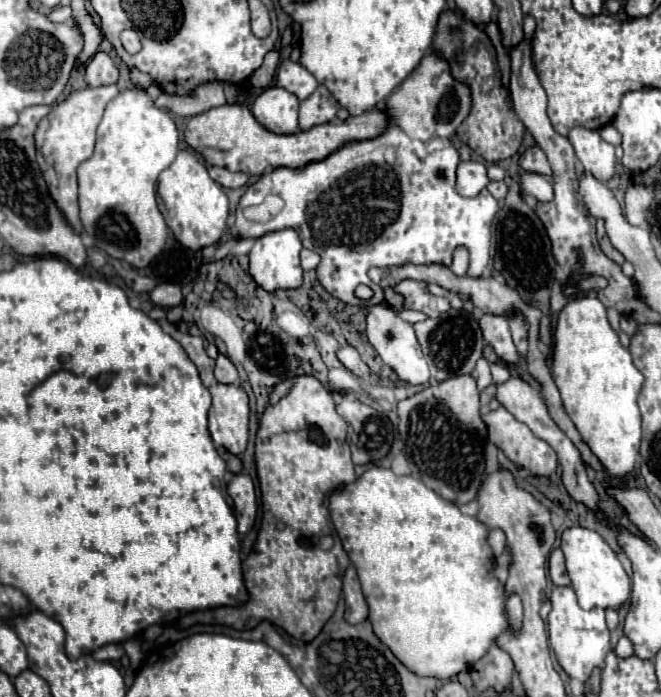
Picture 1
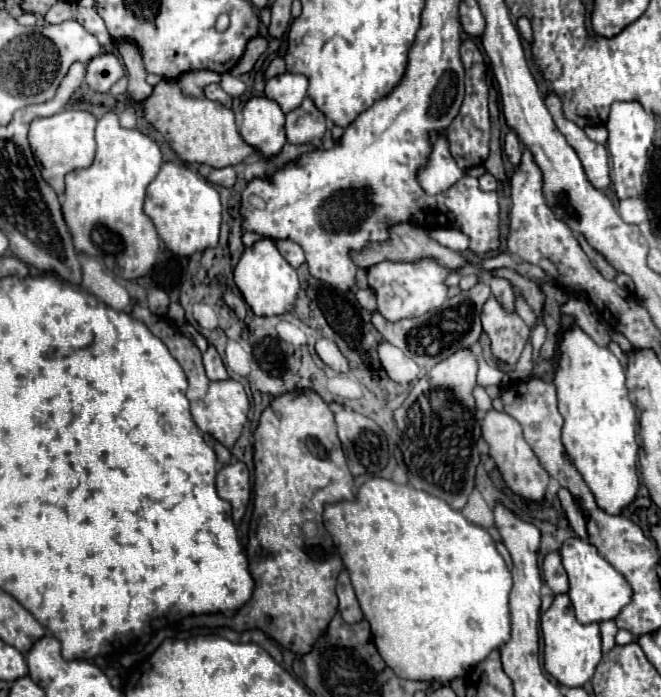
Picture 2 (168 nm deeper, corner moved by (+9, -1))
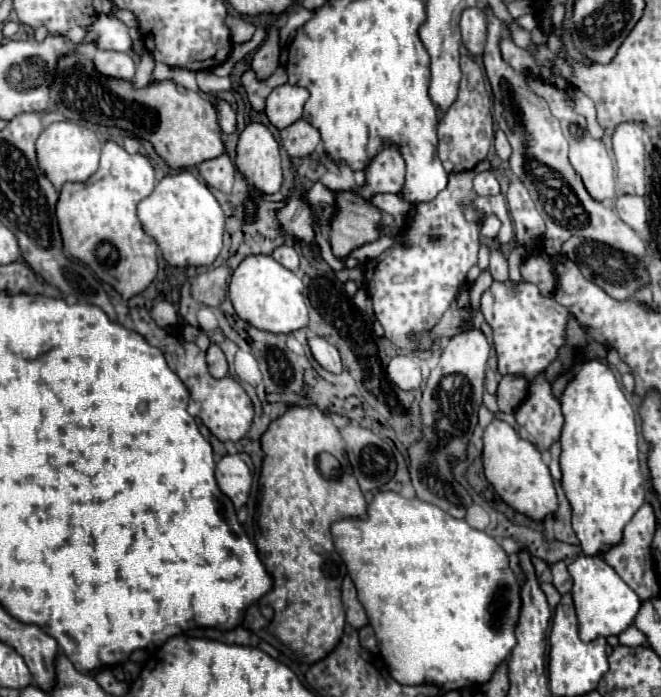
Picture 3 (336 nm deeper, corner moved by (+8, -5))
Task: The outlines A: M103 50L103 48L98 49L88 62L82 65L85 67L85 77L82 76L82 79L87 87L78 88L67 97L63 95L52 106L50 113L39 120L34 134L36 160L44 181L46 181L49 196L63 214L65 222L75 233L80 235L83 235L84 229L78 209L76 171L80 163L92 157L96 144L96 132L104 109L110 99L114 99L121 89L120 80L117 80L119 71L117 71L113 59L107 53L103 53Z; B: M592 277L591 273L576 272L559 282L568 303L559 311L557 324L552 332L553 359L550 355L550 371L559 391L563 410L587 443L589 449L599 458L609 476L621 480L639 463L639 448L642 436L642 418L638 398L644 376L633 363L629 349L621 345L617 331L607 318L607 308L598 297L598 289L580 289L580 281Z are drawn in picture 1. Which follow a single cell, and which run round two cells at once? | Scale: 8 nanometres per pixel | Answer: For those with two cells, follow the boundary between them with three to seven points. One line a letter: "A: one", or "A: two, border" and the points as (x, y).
A: two, border (118, 84), (102, 84), (87, 86)
B: one

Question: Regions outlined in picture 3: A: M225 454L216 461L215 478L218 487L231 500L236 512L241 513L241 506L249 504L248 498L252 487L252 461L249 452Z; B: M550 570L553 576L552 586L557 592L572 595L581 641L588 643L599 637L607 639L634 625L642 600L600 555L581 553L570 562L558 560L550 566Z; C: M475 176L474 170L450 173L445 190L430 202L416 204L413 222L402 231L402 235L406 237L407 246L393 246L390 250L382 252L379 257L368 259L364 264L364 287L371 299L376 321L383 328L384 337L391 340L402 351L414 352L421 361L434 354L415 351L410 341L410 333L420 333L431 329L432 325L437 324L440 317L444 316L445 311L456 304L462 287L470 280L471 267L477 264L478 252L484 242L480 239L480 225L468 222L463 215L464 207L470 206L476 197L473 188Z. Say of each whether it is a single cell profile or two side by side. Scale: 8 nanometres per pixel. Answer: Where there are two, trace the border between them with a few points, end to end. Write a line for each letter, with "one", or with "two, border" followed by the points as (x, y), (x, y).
A: one
B: two, border (568, 562), (566, 570), (572, 580), (570, 592)
C: one

